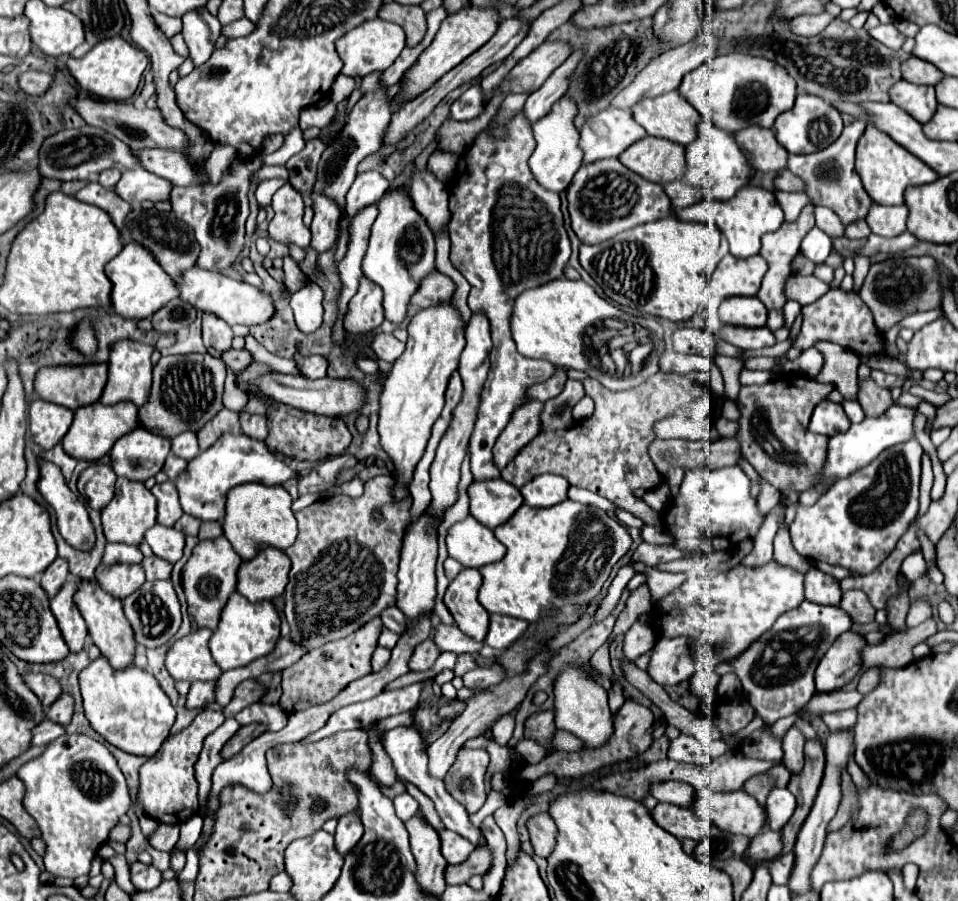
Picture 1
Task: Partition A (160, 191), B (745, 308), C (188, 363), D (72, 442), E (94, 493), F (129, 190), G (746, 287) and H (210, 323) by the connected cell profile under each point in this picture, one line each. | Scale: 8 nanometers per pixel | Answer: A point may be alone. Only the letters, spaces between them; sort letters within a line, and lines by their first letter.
A F
B
C
D
E
G
H

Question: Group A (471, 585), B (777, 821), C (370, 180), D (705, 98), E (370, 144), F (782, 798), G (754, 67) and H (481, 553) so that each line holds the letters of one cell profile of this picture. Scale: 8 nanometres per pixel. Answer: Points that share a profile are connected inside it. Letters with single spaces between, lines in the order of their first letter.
A
B F
C
D G
E
H

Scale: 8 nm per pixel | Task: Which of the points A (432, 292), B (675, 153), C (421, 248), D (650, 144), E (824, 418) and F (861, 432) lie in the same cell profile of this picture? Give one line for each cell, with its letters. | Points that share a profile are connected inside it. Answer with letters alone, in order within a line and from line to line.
A
B D
C
E
F

